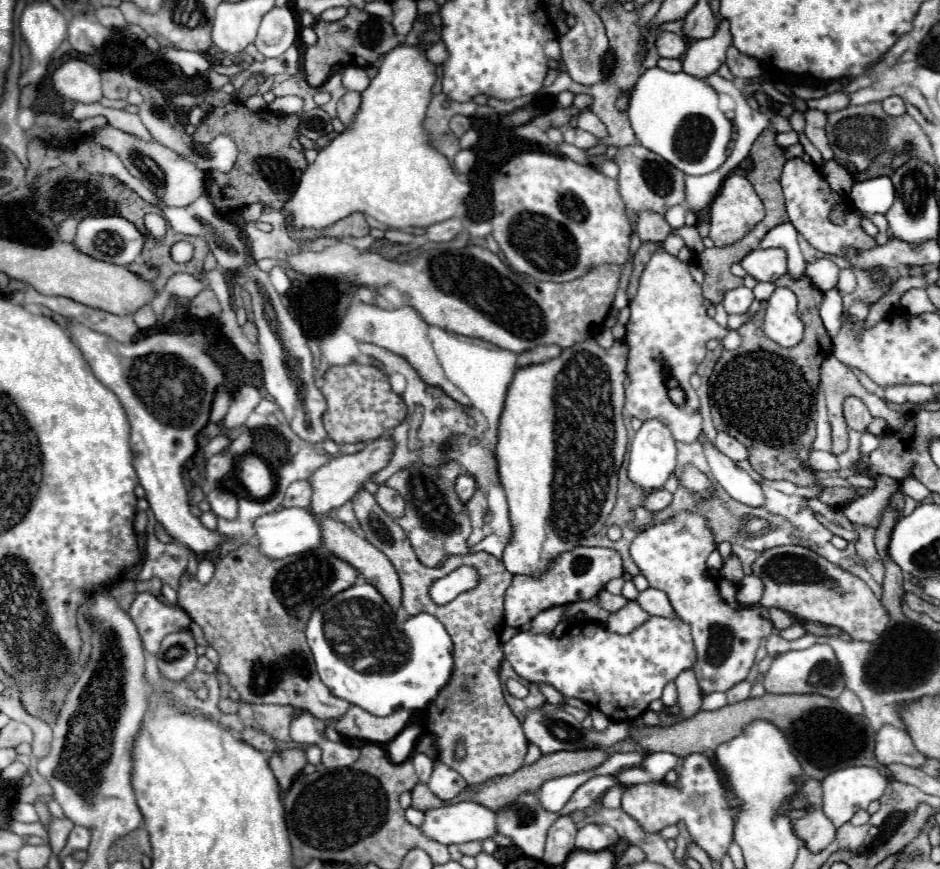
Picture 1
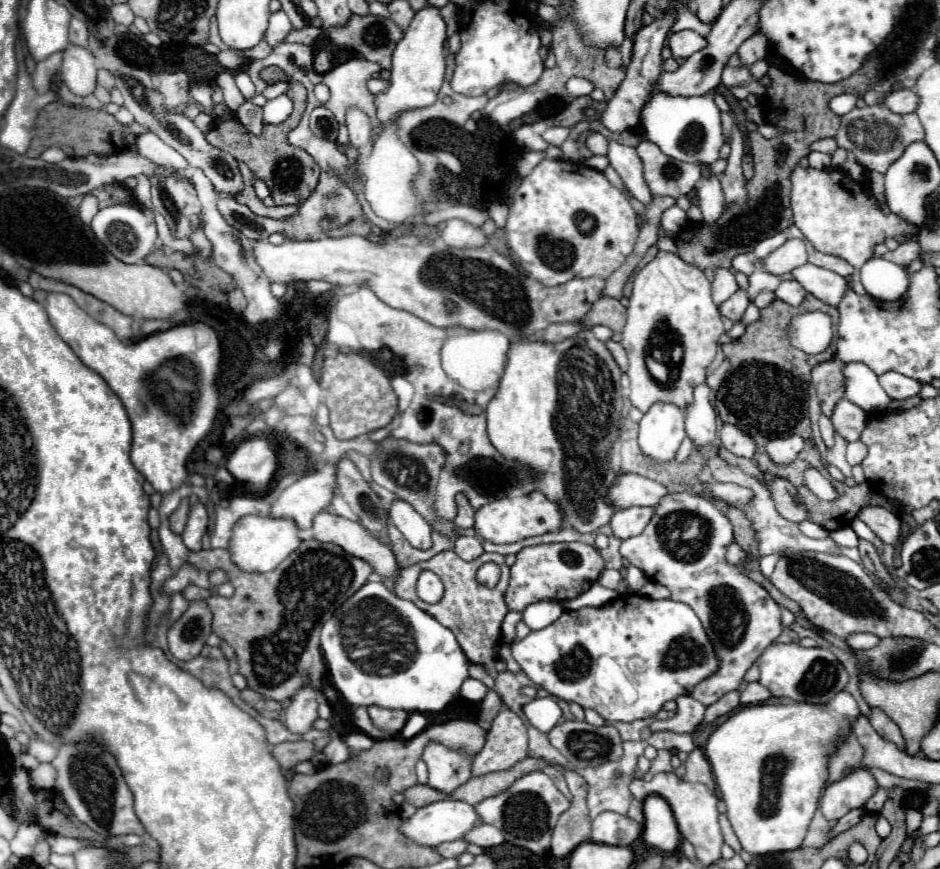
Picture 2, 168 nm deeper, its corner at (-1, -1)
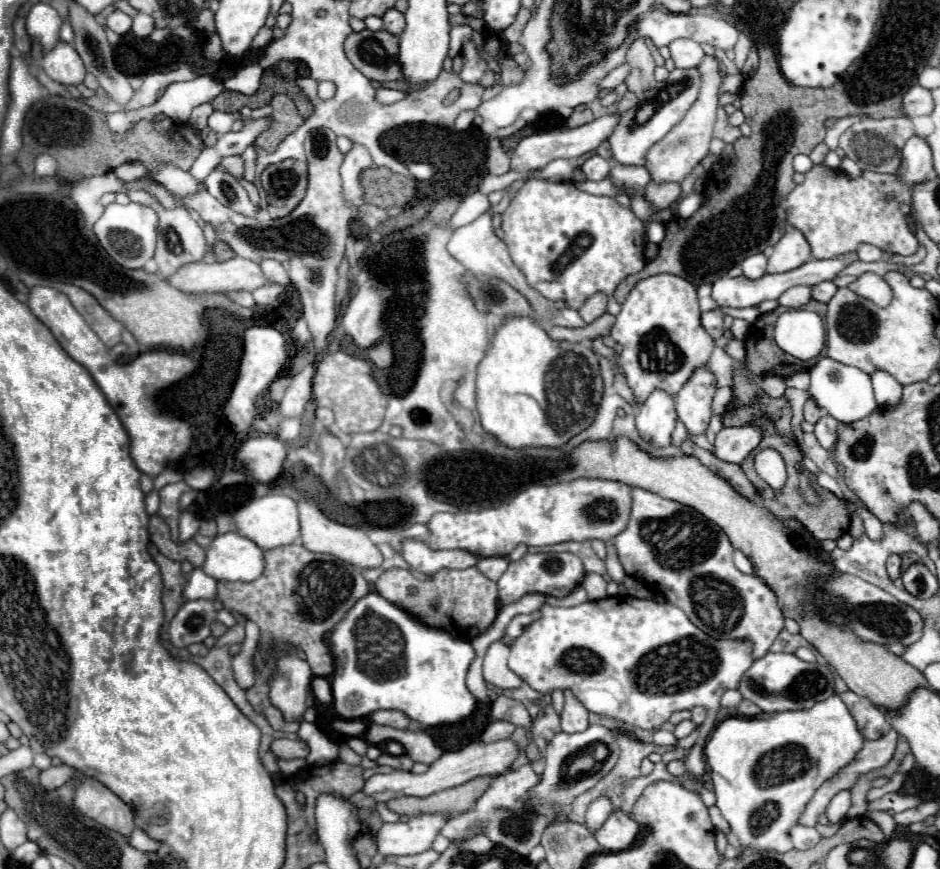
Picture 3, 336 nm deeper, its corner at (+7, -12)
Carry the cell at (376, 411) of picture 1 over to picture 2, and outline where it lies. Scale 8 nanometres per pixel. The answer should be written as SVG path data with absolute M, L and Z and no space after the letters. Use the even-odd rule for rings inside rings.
M339 352L333 358L325 358L321 372L321 402L331 410L331 428L339 440L357 438L383 428L397 414L397 396L389 376L355 352Z

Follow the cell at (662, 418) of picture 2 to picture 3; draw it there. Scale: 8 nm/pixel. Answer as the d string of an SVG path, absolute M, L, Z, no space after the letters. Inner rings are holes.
M653 391L645 405L639 407L635 415L635 425L641 439L649 441L653 447L663 449L671 445L671 433L675 429L675 403L665 391Z

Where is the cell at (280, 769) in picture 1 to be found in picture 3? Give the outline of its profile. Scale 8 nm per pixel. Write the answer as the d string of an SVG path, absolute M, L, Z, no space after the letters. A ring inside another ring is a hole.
M275 739L271 743L271 753L277 759L299 759L309 755L309 747L303 741L291 741L291 739Z

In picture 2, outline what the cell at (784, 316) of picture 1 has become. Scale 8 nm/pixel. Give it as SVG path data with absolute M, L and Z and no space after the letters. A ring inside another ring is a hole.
M785 280L777 290L775 290L775 298L777 300L783 300L791 306L799 306L805 298L805 288L797 282L797 280Z

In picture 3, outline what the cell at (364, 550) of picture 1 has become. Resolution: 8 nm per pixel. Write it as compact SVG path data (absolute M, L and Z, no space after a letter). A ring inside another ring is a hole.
M299 501L299 519L301 519L301 543L305 545L305 549L313 551L313 553L329 553L339 557L341 561L355 565L359 569L375 569L381 567L383 563L383 555L377 549L377 545L371 543L371 539L359 529L359 527L349 527L349 525L341 525L335 523L331 519L327 519L313 501Z

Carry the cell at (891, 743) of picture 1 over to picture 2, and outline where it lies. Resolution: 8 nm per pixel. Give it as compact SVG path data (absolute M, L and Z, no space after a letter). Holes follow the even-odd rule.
M871 708L869 722L871 722L871 726L877 730L877 734L881 734L885 740L897 744L899 748L905 748L905 740L901 738L901 730L897 728L897 724L895 724L883 710Z

